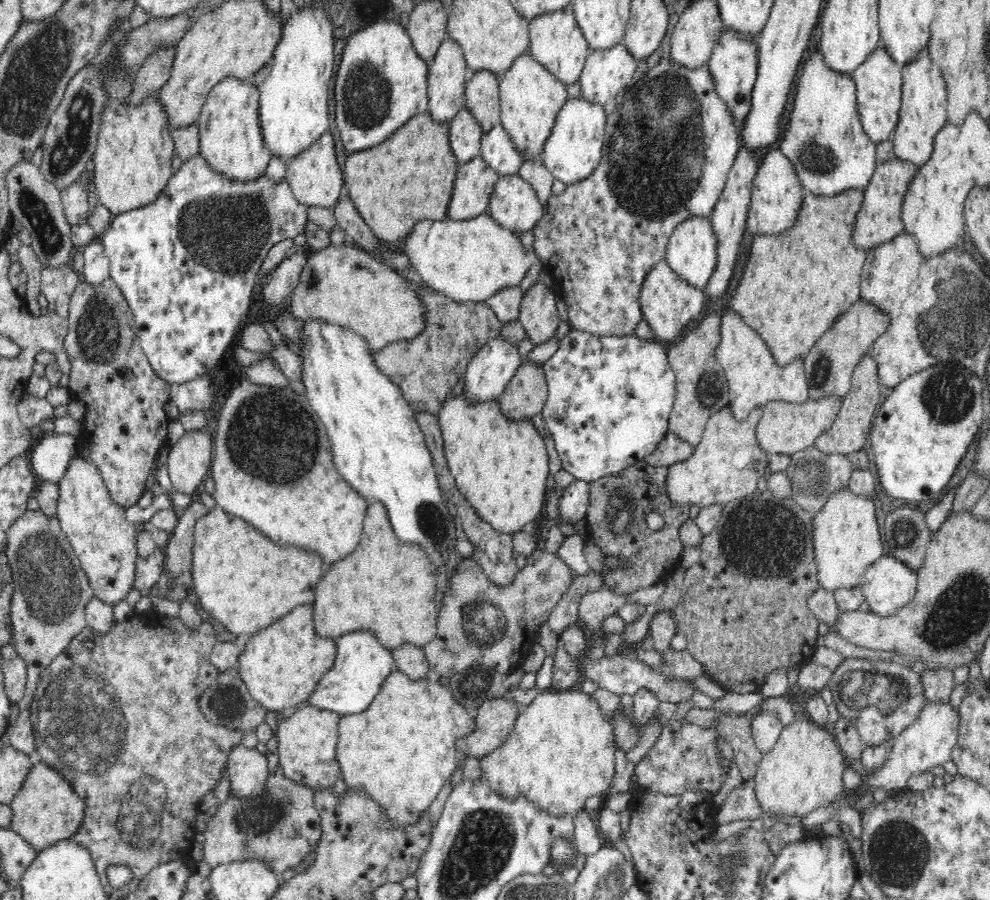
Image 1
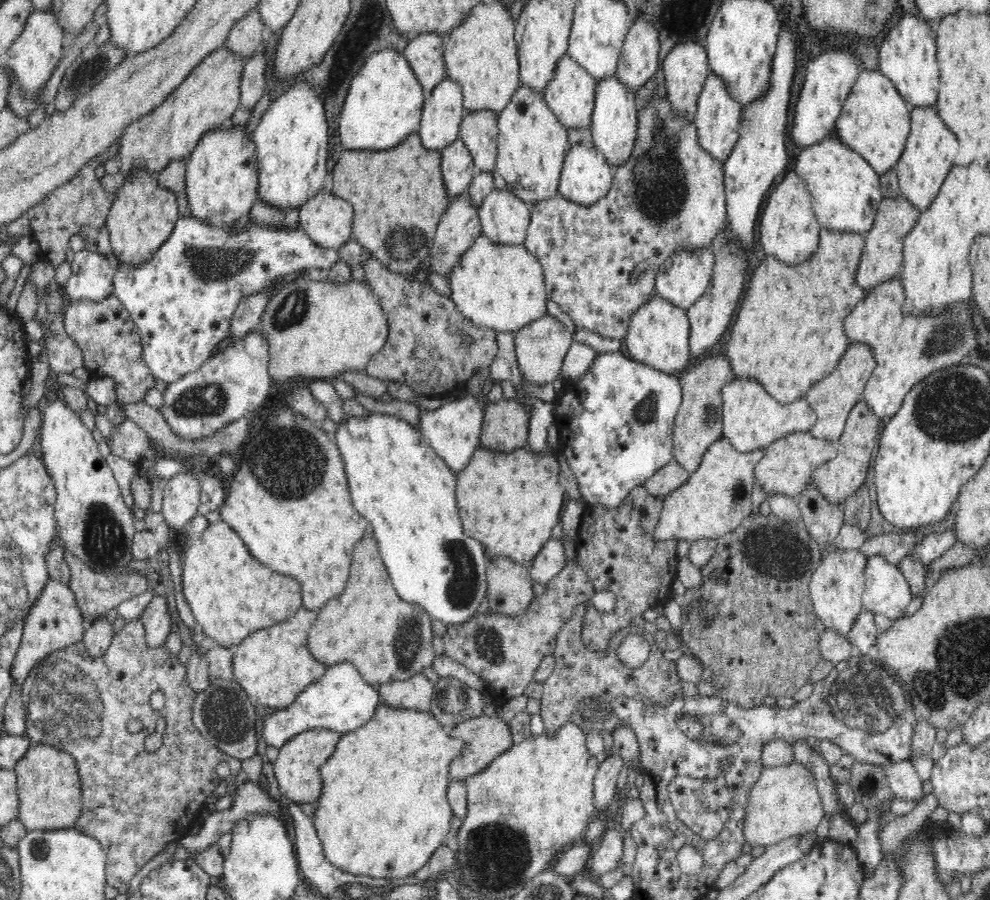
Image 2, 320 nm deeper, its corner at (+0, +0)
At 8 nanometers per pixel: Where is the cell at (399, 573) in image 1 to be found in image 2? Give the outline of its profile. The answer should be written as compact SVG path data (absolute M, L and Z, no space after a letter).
M367 532L360 542L355 544L349 568L350 580L346 590L328 600L317 612L317 618L309 628L307 645L312 656L326 666L340 662L351 662L362 675L366 684L377 687L386 682L408 680L410 676L421 674L423 668L433 664L432 619L419 604L402 600L393 587L387 568L380 557L376 539Z

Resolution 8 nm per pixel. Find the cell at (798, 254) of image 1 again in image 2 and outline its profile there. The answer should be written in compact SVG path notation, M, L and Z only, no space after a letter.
M820 228L818 250L798 266L780 264L777 258L766 254L752 274L725 347L724 353L729 358L734 377L756 380L774 400L790 404L798 398L805 398L810 386L820 382L836 368L848 348L848 340L844 336L844 318L865 297L855 277L864 244L865 237L862 234Z

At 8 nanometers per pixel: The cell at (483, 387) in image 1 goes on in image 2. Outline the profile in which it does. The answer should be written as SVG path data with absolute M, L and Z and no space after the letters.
M480 393L464 394L462 399L455 396L445 401L436 410L419 409L421 435L453 473L460 472L470 462L472 452L476 450L476 446L479 446L483 412L486 408L486 402L482 402Z

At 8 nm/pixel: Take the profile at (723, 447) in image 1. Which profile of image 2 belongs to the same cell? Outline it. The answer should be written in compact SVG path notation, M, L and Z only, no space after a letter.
M724 436L718 438L681 488L664 499L661 516L653 533L654 540L718 540L743 524L751 515L752 490L756 464L764 458L764 448L738 452Z

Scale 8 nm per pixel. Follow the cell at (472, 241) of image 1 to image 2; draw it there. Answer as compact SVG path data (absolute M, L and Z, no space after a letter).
M483 233L474 240L474 244L460 256L460 262L452 268L447 277L452 290L451 298L458 310L476 326L490 328L498 332L518 332L530 322L548 315L548 299L544 284L542 267L524 244L496 244Z

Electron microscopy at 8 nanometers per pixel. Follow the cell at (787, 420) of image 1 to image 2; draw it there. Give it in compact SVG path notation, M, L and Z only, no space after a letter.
M811 431L790 432L774 440L765 450L764 458L756 464L755 483L764 489L768 497L784 495L792 499L800 498L811 486L812 474L820 464L836 458L837 447L834 442L816 438Z

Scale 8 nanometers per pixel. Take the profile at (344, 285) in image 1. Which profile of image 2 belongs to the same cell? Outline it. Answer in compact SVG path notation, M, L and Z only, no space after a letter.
M298 277L292 282L282 282L282 288L271 296L261 316L261 334L267 340L270 353L269 375L276 386L291 386L294 382L340 376L347 371L365 371L371 358L386 342L388 321L369 283L352 280L347 283L316 281Z

